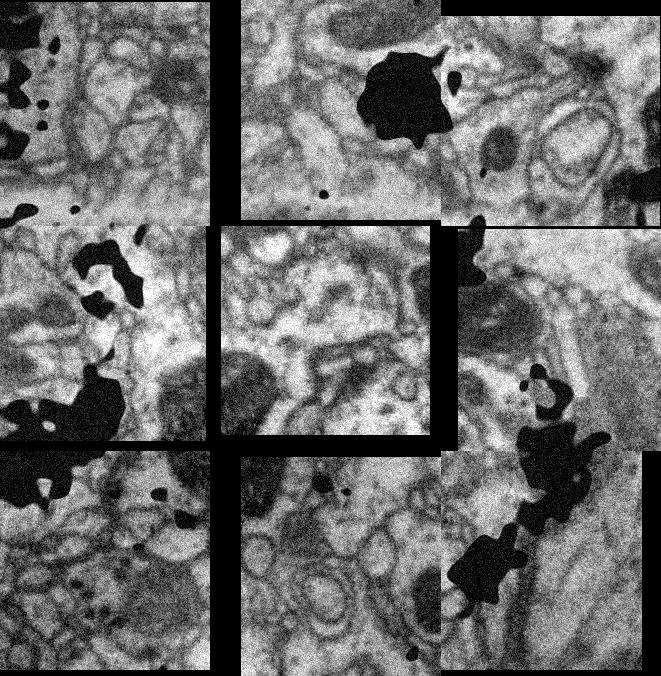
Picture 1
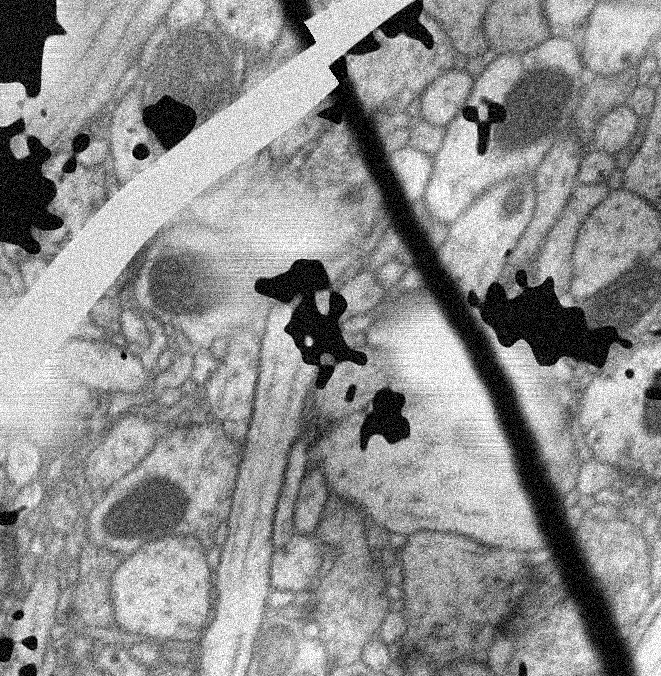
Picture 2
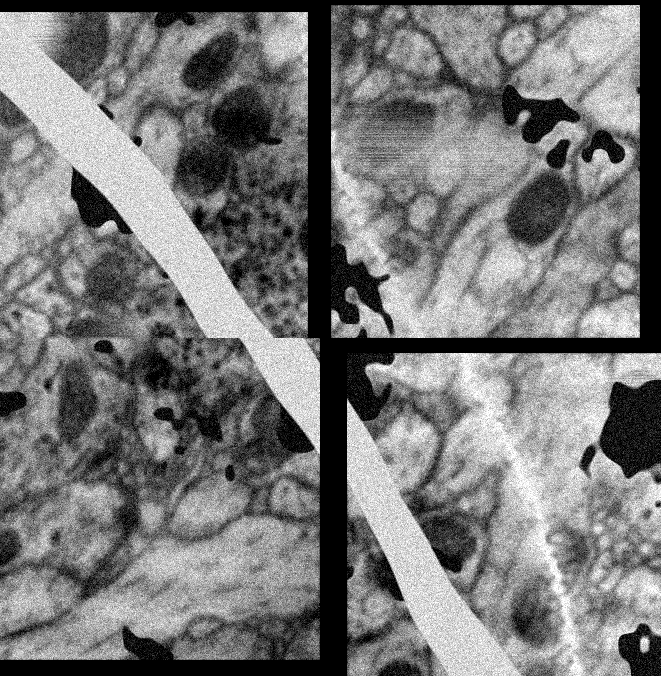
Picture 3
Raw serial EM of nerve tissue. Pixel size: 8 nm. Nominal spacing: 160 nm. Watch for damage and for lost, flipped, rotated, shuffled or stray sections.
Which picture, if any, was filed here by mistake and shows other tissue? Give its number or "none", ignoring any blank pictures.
1

